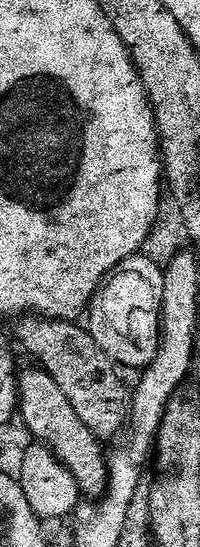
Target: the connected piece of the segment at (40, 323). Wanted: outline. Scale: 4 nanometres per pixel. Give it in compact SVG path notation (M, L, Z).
M22 317L17 320L18 339L30 355L39 359L41 370L46 371L64 389L72 409L76 409L80 421L92 429L97 439L109 441L123 434L130 417L131 392L122 384L119 368L114 360L96 345L85 326L64 319Z

